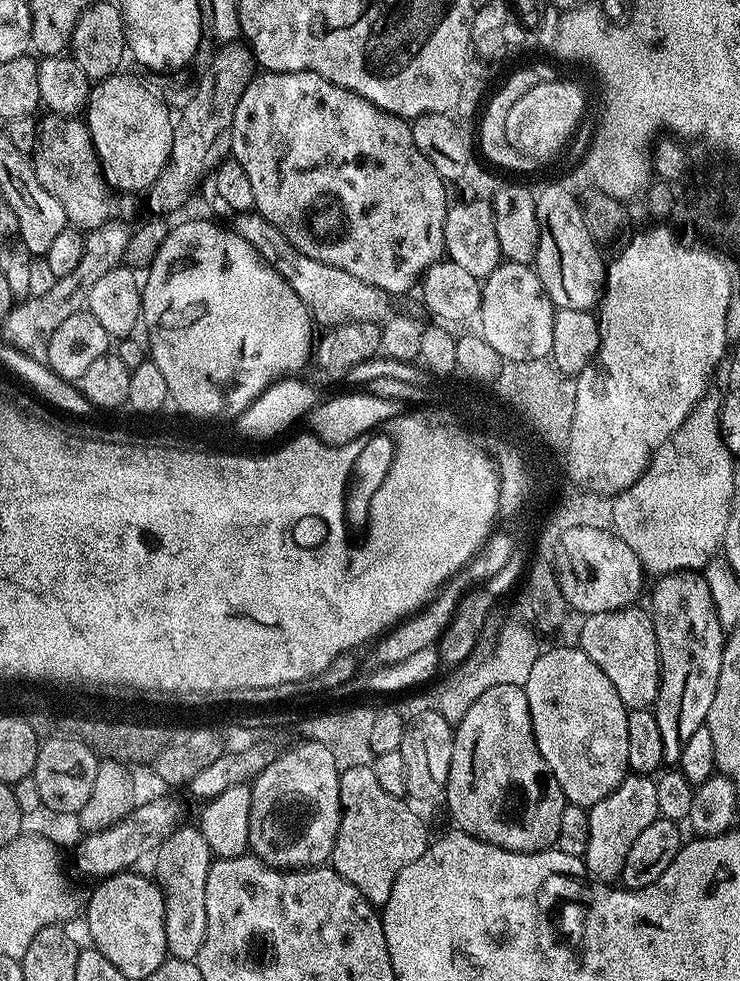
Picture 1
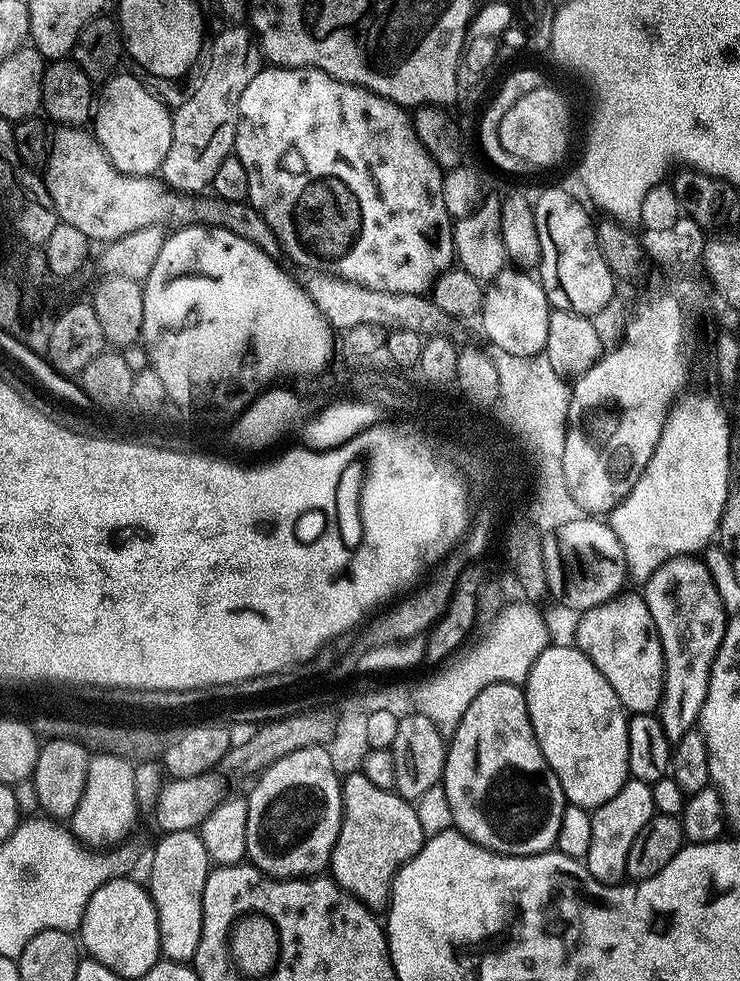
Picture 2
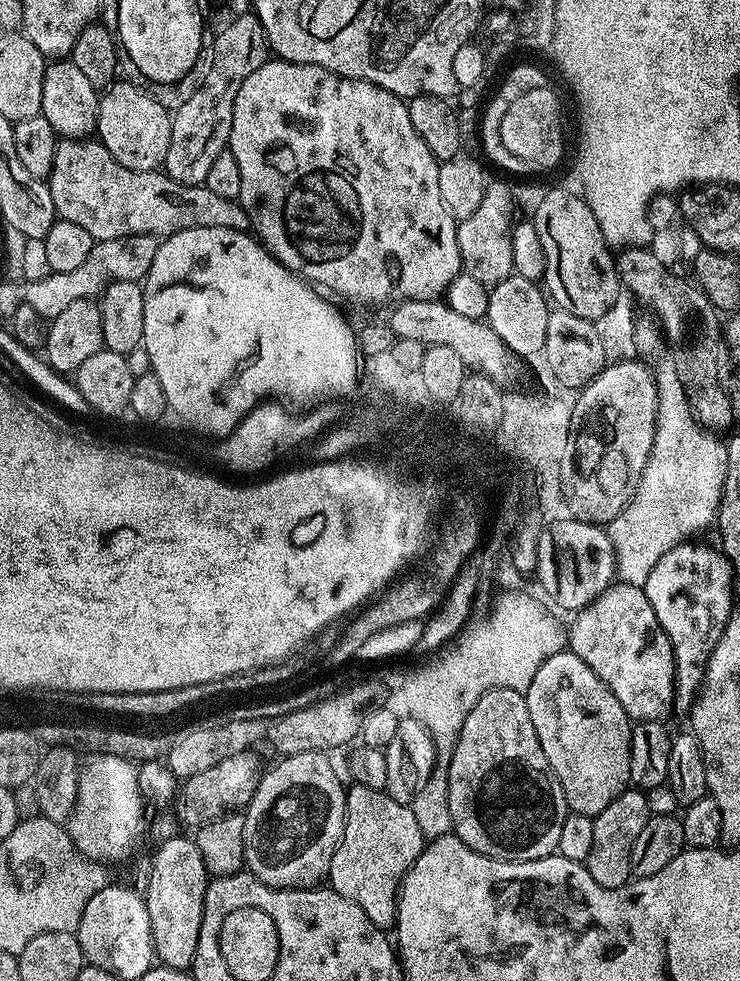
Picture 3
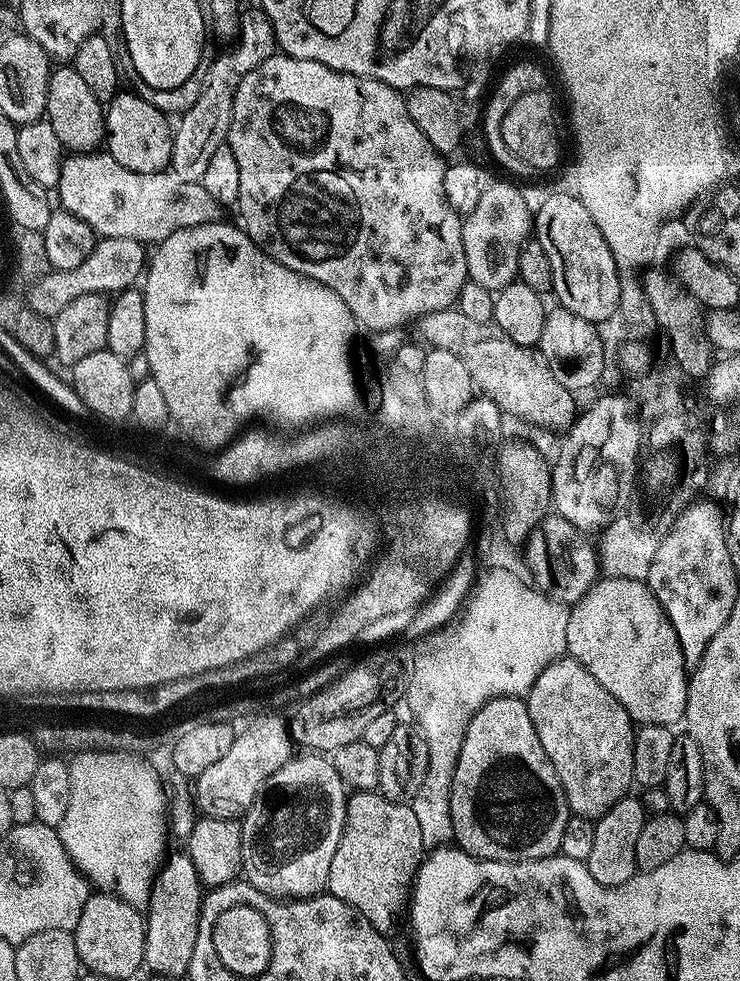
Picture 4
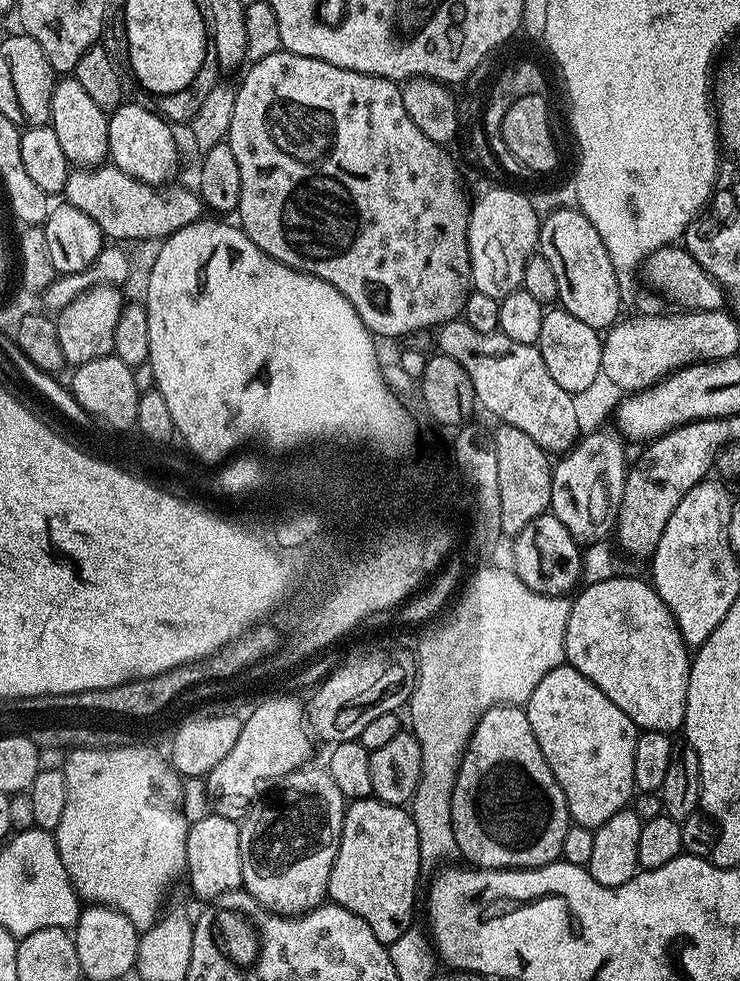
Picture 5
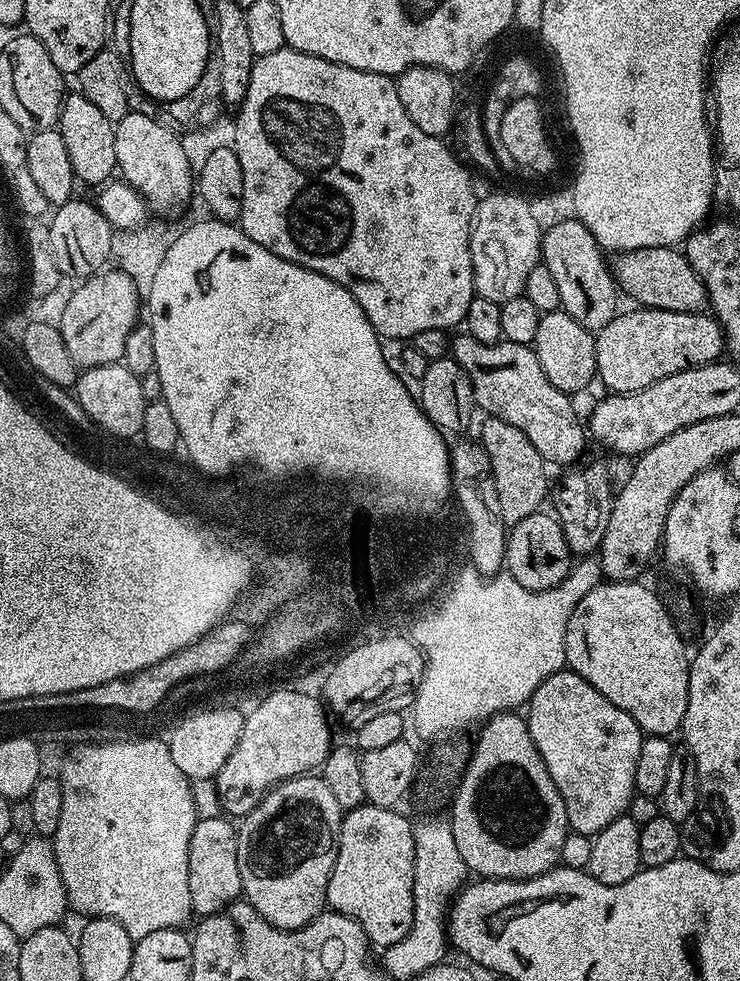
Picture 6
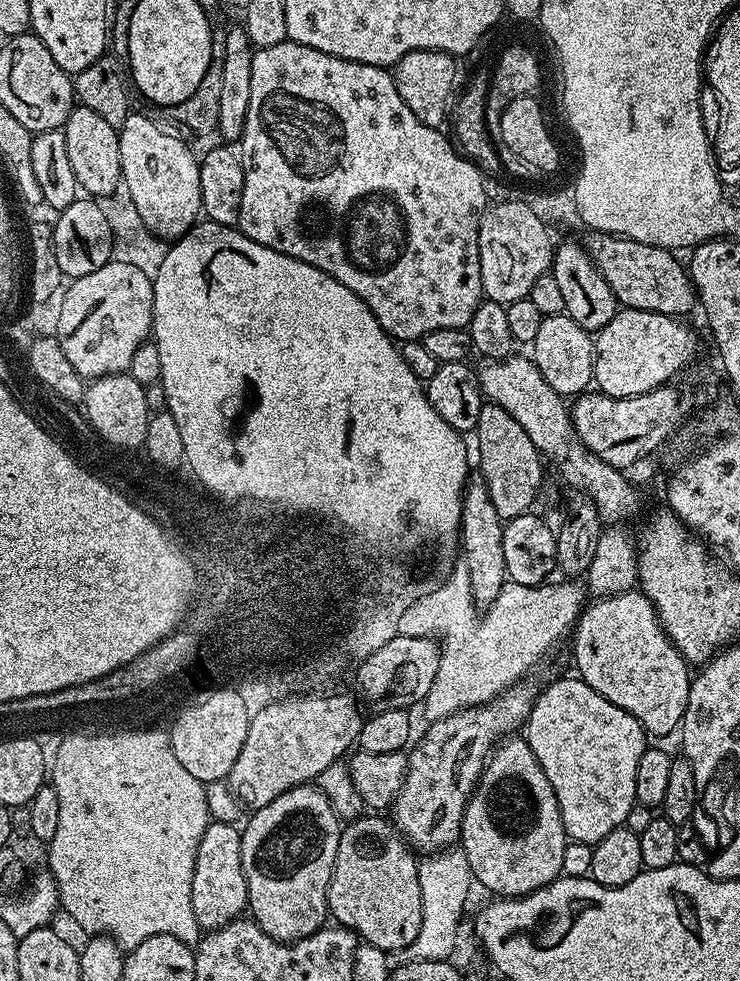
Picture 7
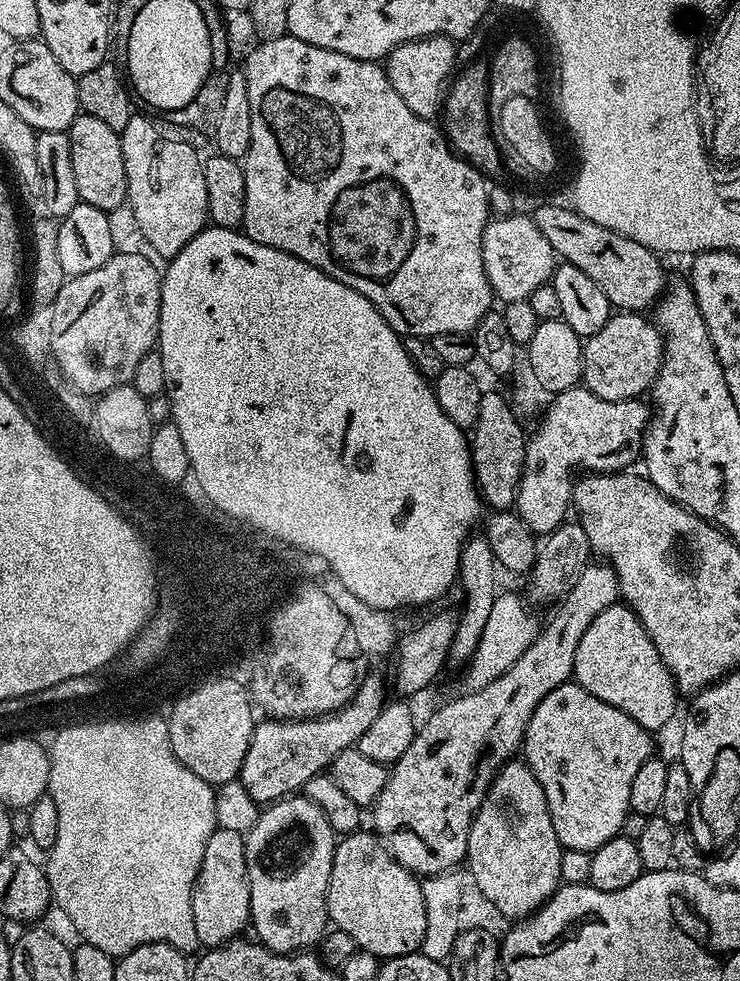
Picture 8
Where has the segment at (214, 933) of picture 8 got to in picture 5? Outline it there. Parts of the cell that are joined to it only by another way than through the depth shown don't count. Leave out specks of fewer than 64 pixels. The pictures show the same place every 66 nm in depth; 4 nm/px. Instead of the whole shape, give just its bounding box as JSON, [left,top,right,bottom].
[186,814,242,902]

